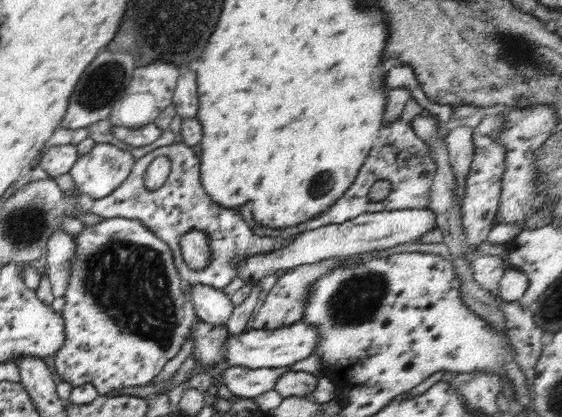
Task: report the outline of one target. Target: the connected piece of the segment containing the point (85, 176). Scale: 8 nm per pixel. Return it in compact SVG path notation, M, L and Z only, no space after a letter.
M95 144L70 169L80 193L101 199L113 193L129 177L135 157L113 144Z

